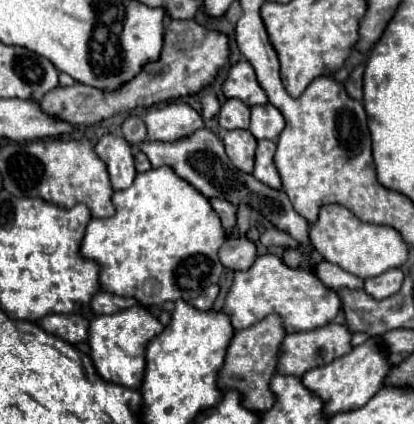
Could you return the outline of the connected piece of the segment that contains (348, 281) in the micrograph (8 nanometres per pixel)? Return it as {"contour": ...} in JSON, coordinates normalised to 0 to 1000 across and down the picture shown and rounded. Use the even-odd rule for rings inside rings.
{"contour":[[[775,616],[756,625],[756,644],[800,682],[877,682],[877,658],[829,639],[819,625],[795,620],[795,616]]]}

